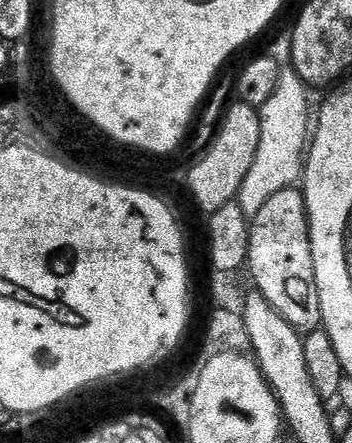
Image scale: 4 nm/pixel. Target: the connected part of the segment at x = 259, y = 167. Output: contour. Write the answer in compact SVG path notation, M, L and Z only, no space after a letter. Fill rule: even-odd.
M292 69L281 72L275 91L260 108L260 139L252 167L238 190L237 204L252 217L272 197L285 187L293 187L303 178L308 140L312 135L312 107L306 100L308 88ZM298 179L298 180L297 180Z

